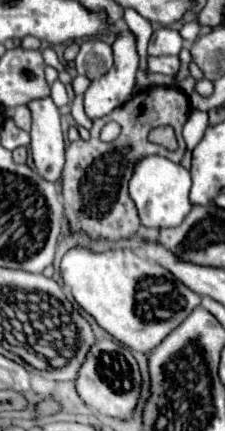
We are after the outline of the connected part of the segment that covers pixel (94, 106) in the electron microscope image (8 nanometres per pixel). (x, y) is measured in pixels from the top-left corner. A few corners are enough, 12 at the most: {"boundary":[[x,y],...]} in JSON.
{"boundary":[[120,30],[114,66],[84,92],[90,120],[104,118],[134,94],[138,52]]}

